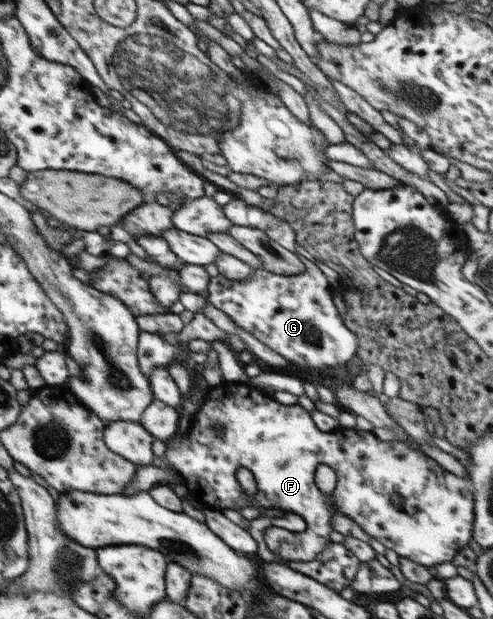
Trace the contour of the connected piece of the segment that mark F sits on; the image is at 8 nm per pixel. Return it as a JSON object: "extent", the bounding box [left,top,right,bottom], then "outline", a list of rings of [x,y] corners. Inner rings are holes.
{"extent":[165,381,475,566],"outline":[[[223,381],[221,385],[209,388],[200,411],[192,419],[189,433],[166,442],[165,457],[181,476],[193,504],[221,511],[248,506],[250,498],[236,477],[238,468],[248,468],[255,477],[257,490],[252,498],[258,506],[291,511],[306,521],[302,552],[276,552],[288,560],[314,560],[328,543],[332,543],[329,534],[333,530],[331,518],[336,510],[356,521],[364,532],[387,549],[391,548],[401,558],[422,566],[452,562],[456,553],[473,538],[475,500],[469,481],[446,471],[420,449],[405,442],[378,439],[373,430],[338,426],[333,431],[323,432],[299,404],[286,406],[262,390],[256,392],[249,384]],[[318,464],[326,464],[336,473],[337,483],[332,495],[324,495],[314,483]]]}

